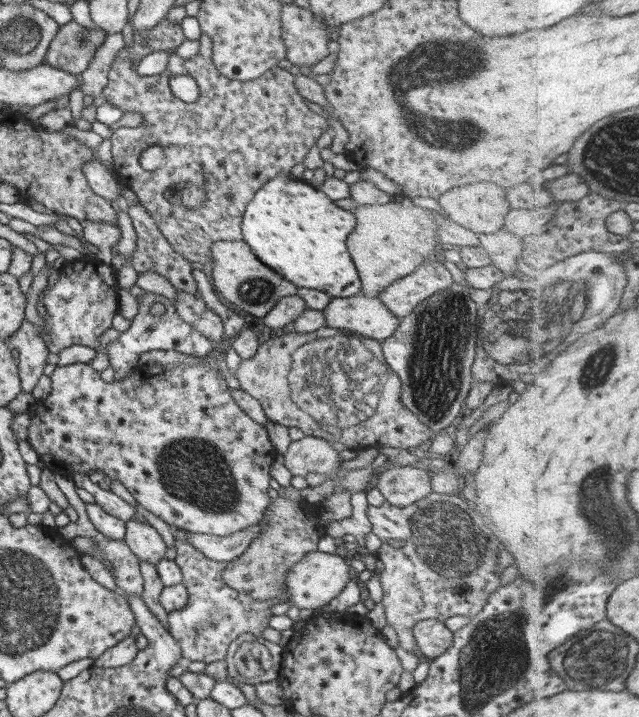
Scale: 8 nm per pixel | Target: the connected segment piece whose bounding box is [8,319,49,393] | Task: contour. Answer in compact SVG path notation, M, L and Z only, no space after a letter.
M25 319L8 337L8 342L17 350L16 366L21 389L30 393L42 375L49 350L45 348L36 326Z

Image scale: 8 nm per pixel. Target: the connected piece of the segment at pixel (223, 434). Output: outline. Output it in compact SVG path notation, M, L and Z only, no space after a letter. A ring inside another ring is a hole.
M191 269L191 275L195 280L197 291L200 293L200 298L205 305L219 316L223 326L223 337L217 343L211 343L211 348L205 355L195 357L197 362L193 364L184 364L177 362L177 364L158 364L153 365L135 365L135 368L129 375L112 382L104 382L96 370L93 370L87 363L75 363L65 366L56 366L49 376L51 391L46 398L34 399L26 412L29 416L29 426L27 426L26 441L29 446L36 452L37 456L43 463L44 468L51 471L53 474L57 473L64 476L71 476L73 474L88 475L94 470L99 470L110 480L117 480L119 484L125 487L125 490L135 499L135 503L143 510L150 512L158 520L161 520L169 527L177 528L183 532L193 532L201 534L210 534L213 536L229 536L235 532L253 527L258 524L264 517L264 509L269 504L270 498L267 496L267 488L270 479L270 466L273 462L277 452L273 445L269 442L264 425L257 424L251 420L240 408L237 403L231 398L229 388L223 379L223 375L217 368L217 358L219 354L227 358L231 354L226 349L224 344L227 338L235 337L242 329L244 319L235 314L231 309L222 304L222 301L217 299L217 294L212 289L202 270Z

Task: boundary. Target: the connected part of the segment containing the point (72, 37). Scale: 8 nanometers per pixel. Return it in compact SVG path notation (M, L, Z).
M70 21L58 28L46 51L46 63L56 70L80 75L93 57L96 47L102 44L106 36L100 28L93 26L86 30Z

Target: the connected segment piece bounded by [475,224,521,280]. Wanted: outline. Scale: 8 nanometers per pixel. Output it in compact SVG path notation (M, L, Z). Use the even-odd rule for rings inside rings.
M503 224L491 234L475 234L479 244L487 252L490 262L503 272L504 280L515 273L516 258L520 254L519 242L511 236L511 230Z

